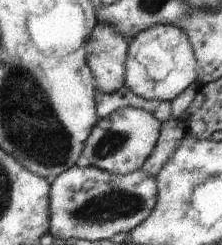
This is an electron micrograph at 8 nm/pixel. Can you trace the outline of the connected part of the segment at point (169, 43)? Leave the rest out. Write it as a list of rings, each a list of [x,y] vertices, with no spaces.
[[[157,25],[130,39],[125,60],[125,84],[146,100],[172,102],[197,79],[197,60],[191,42],[176,25]]]

